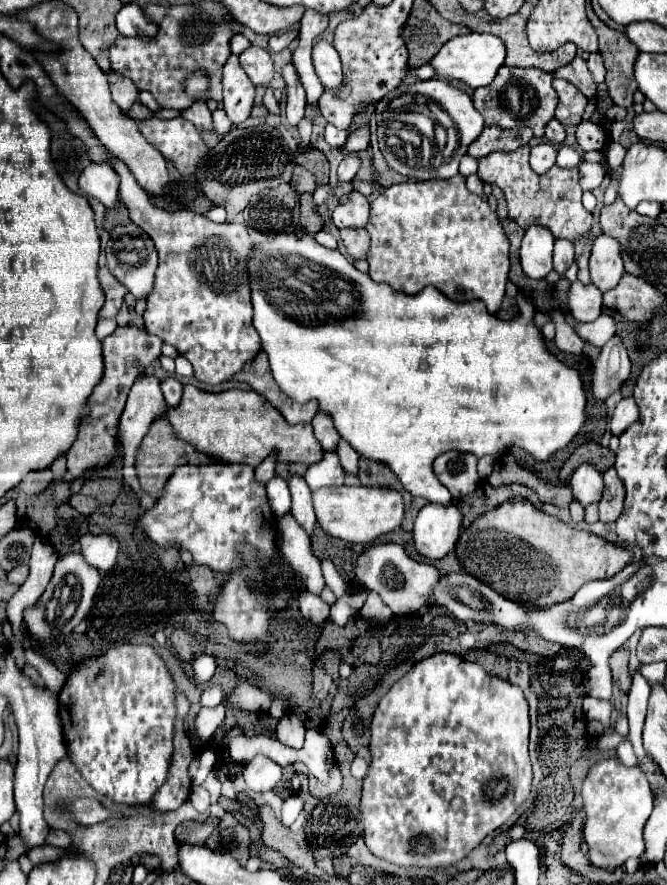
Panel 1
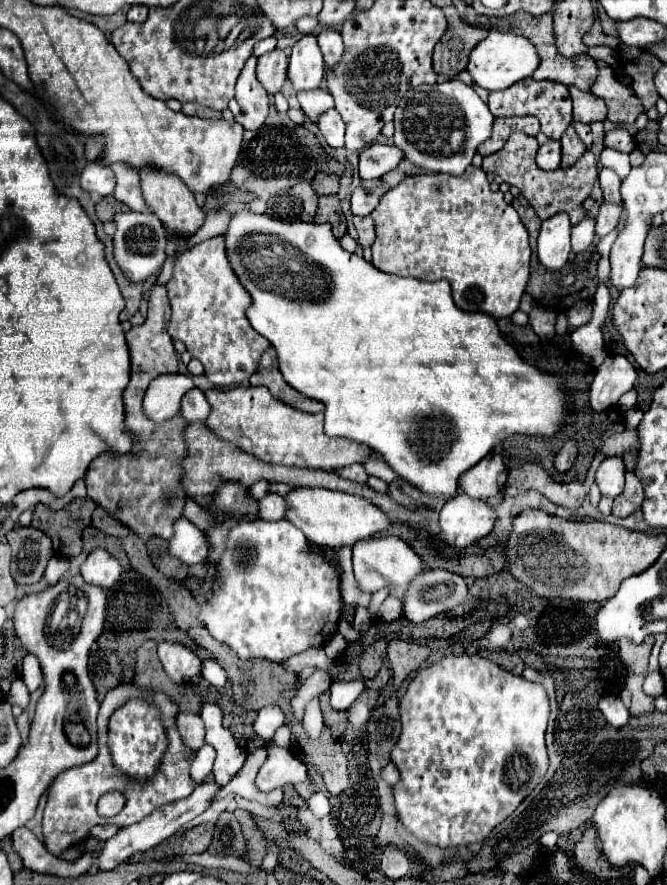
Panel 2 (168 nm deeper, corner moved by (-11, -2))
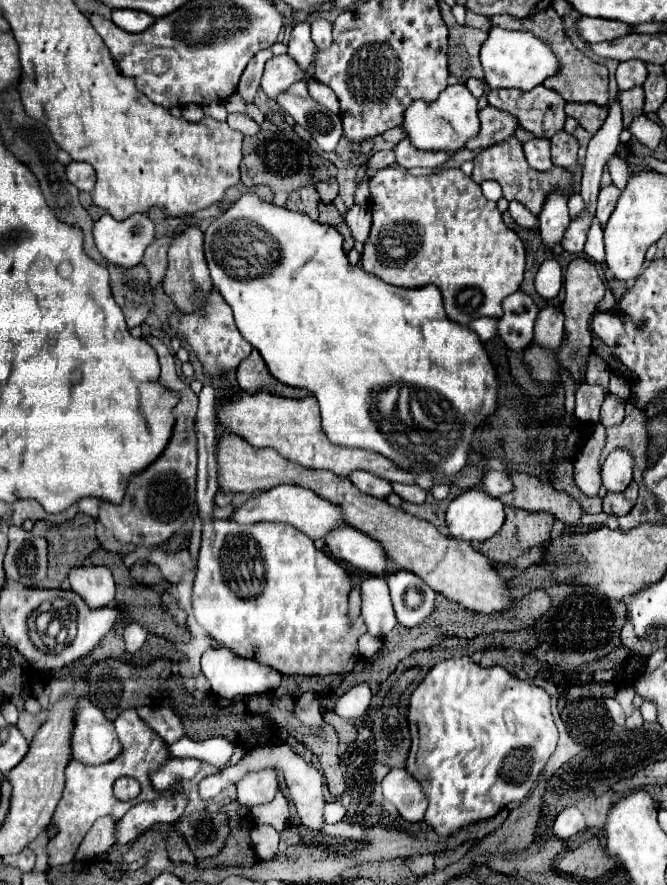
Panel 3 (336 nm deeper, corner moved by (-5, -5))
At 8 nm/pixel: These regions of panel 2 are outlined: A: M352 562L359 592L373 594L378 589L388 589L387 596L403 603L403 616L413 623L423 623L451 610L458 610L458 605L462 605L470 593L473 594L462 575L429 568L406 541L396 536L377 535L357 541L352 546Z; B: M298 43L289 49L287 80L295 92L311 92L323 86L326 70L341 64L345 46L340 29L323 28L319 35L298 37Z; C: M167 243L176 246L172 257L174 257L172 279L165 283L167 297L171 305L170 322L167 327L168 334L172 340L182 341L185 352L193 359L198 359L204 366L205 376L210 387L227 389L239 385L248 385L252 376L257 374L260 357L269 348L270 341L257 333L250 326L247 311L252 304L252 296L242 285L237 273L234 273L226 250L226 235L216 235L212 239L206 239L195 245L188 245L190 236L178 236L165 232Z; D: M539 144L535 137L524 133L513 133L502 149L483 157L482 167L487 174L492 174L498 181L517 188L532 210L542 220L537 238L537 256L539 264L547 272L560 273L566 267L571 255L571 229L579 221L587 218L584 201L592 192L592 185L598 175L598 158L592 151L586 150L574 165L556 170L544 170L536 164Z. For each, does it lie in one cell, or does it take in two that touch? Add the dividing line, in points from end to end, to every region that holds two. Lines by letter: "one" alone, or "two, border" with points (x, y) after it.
A: two, border (429, 568), (409, 586), (403, 602)
B: two, border (317, 36), (317, 45), (326, 69)
C: one
D: two, border (542, 220), (554, 214), (564, 213), (572, 225)

